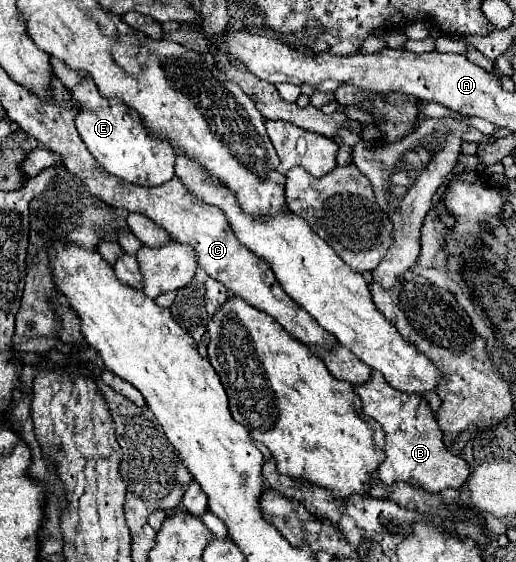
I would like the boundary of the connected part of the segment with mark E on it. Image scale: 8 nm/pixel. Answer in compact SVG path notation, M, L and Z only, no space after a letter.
M92 79L80 81L72 89L72 97L82 107L80 115L76 115L78 133L102 169L128 183L144 187L156 187L174 177L172 147L160 139L150 139L150 129L134 109L118 99L109 99L108 105L108 99L98 93L98 87Z

